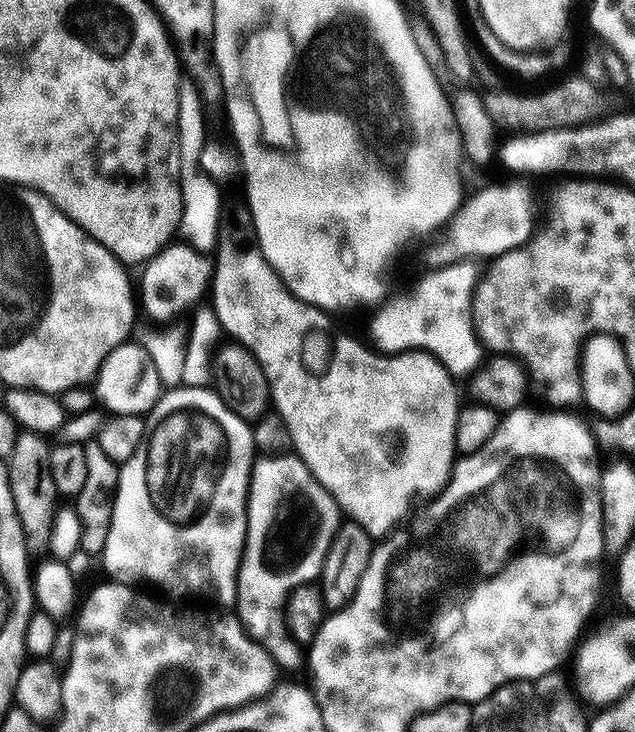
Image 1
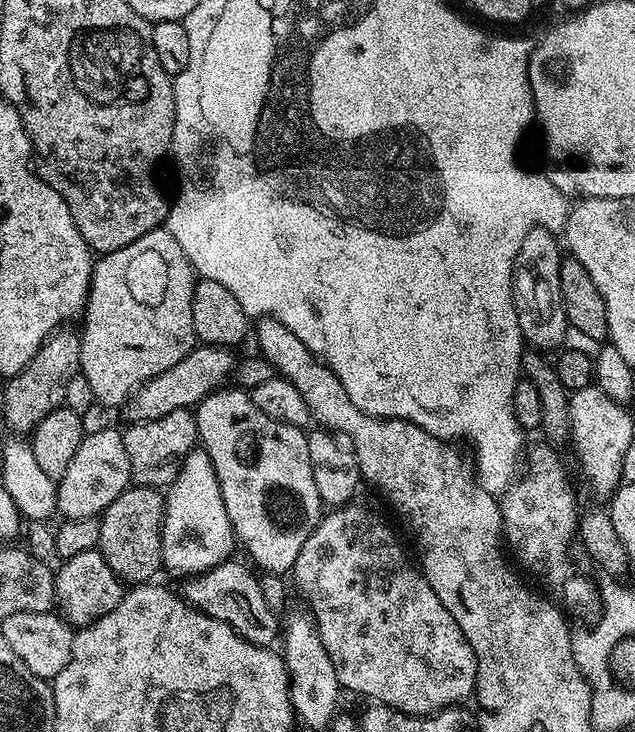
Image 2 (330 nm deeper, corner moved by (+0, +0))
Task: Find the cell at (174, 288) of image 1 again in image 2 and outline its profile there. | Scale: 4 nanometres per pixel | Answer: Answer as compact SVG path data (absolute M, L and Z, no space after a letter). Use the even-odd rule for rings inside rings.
M164 226L156 228L150 234L142 234L142 238L130 242L130 246L122 246L122 250L103 253L93 263L92 281L88 287L88 302L85 304L82 313L84 328L79 329L80 375L86 378L86 382L90 382L90 390L94 390L97 405L102 406L102 404L105 404L108 408L116 408L119 404L120 407L127 405L128 397L141 384L145 384L150 378L162 374L162 370L170 370L170 366L176 365L177 362L182 362L182 358L186 358L186 354L190 354L193 348L197 347L198 341L194 330L194 310L192 309L192 299L194 298L197 279L196 273L192 270L192 263L188 261L186 254L182 254L182 246L178 246L178 242L174 242L174 238L168 232L167 227Z

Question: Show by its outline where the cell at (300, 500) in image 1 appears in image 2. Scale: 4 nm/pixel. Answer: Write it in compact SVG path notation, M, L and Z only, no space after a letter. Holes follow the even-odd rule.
M228 387L211 392L196 405L198 444L214 466L239 547L241 544L248 551L257 569L264 568L260 570L268 574L288 574L322 515L308 437L305 429L266 418L247 391Z

